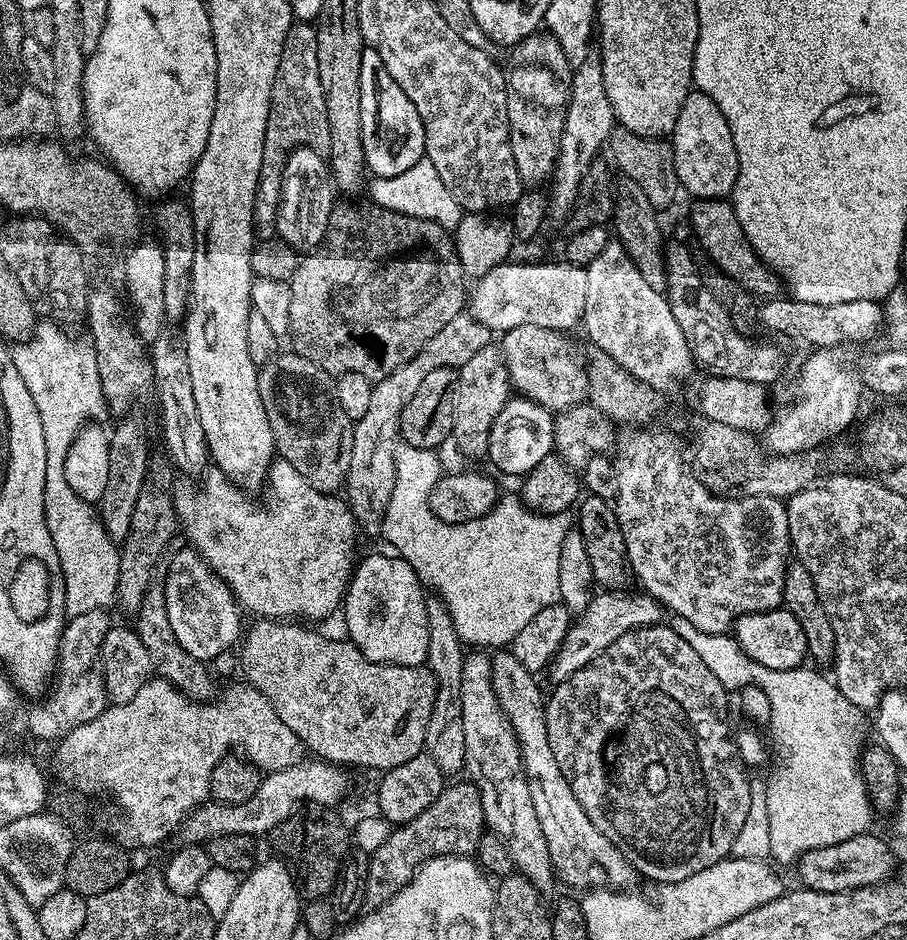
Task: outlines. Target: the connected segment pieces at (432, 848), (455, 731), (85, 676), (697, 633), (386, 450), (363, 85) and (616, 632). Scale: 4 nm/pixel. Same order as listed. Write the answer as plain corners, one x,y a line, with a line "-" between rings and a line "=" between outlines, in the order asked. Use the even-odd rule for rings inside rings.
449,783
438,797
418,818
393,827
382,846
371,849
366,874
364,912
378,912
382,906
414,878
416,869
436,856
472,856
486,831
482,798
475,784
=
438,598
428,600
427,621
430,624
430,646
426,658
426,666
436,680
434,709
426,726
425,749
434,758
446,776
465,769
465,731
462,727
461,682
464,665
464,648
454,630
453,619
=
100,609
73,616
65,623
60,636
54,687
45,695
46,700
34,703
26,714
26,724
36,737
57,741
75,727
98,718
108,707
110,697
100,664
101,646
112,627
108,615
105,609
=
684,624
682,628
682,635
686,638
686,642
690,642
690,646
694,646
694,650
698,650
698,654
706,662
706,666
710,666
710,670
718,678
718,682
722,682
722,686
729,690
739,690
744,687
760,687
762,692
766,694
770,702
770,715
768,724
772,728
772,740
774,745
774,764
776,760
776,769
772,772
772,780
767,781
768,793
766,794
766,810
770,810
770,850
772,851
771,859
777,860
780,864
795,865
803,856
810,850
818,850
819,848
826,848
834,846
838,842
846,842
855,836
865,835
869,831
868,823
874,817
874,809
868,802
868,791
864,788
864,780
860,777
860,753
865,747
866,739
864,740
864,716
865,713
859,708
855,708
842,693
838,691
835,683
831,679
828,680
824,676
819,676
815,672
815,667
801,666
799,668
791,668
790,670
770,670
766,666
762,666
758,662
754,662
754,658
746,655
731,635
725,634
722,636
711,636
702,630
698,630
698,626
690,626
=
461,314
454,318
454,322
446,322
446,326
442,326
442,330
438,330
438,334
434,334
434,338
430,338
430,342
426,342
426,346
422,346
422,350
418,350
418,354
414,354
414,358
410,358
406,366
373,383
374,394
370,397
370,410
366,410
366,415
351,425
352,453
346,481
346,503
351,508
361,533
379,533
384,512
390,506
395,486
395,448
401,442
400,419
402,410
406,410
406,402
414,398
418,386
422,386
422,381
433,370
459,370
488,343
490,330
485,324
479,324
471,315
=
369,51
364,58
362,66
362,78
360,79
360,117
362,118
362,150
364,151
364,163
367,171
372,176
397,176
402,170
410,170
419,160
425,159
424,154
424,123
410,98
390,78
390,70
382,66
382,58
378,54
=
600,590
593,595
590,606
586,606
586,610
575,619
568,630
568,637
556,651
550,665
553,681
559,682
570,678
570,674
578,674
578,670
582,670
582,666
594,662
594,658
598,658
598,654
602,654
602,650
606,650
614,642
618,642
618,638
622,638
622,634
635,628
648,628
652,624
661,623
662,605
660,601
647,594
635,596
634,593
628,591

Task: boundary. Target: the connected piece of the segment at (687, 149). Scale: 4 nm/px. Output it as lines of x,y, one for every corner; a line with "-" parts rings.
699,90
689,92
686,102
682,102
678,122
674,122
670,143
674,150
674,170
685,193
696,196
692,198
697,201
731,197
740,173
738,150
734,146
734,134
730,134
730,122
718,110
714,98

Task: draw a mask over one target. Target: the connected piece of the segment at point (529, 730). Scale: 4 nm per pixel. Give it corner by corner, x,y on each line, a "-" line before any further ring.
510,650
497,651
491,661
495,696
519,740
520,756
523,758
524,773
529,779
534,811
541,823
542,834
546,837
555,873
572,888
586,890
602,885
610,888
631,887
636,873
621,851
594,826
589,815
582,810
581,803
575,798
555,761
549,732
546,730
544,694
538,688
537,677
526,670

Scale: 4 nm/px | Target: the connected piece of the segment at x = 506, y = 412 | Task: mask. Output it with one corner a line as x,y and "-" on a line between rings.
510,398
506,406
502,406
502,414
494,418
486,460
508,476
523,478
530,470
534,470
534,466
538,466
538,462
542,462
542,458
553,455
553,442
553,413
533,400

